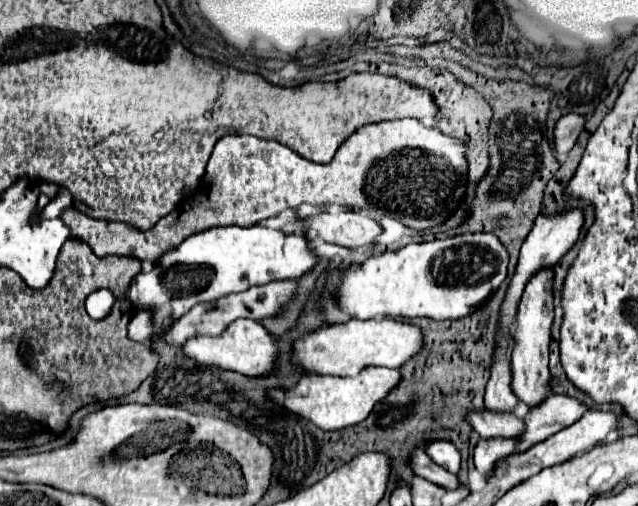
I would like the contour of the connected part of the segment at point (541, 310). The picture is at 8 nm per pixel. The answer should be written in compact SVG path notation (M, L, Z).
M543 269L527 283L515 323L515 347L513 347L513 393L527 405L537 405L549 395L549 329L553 323L553 271Z

